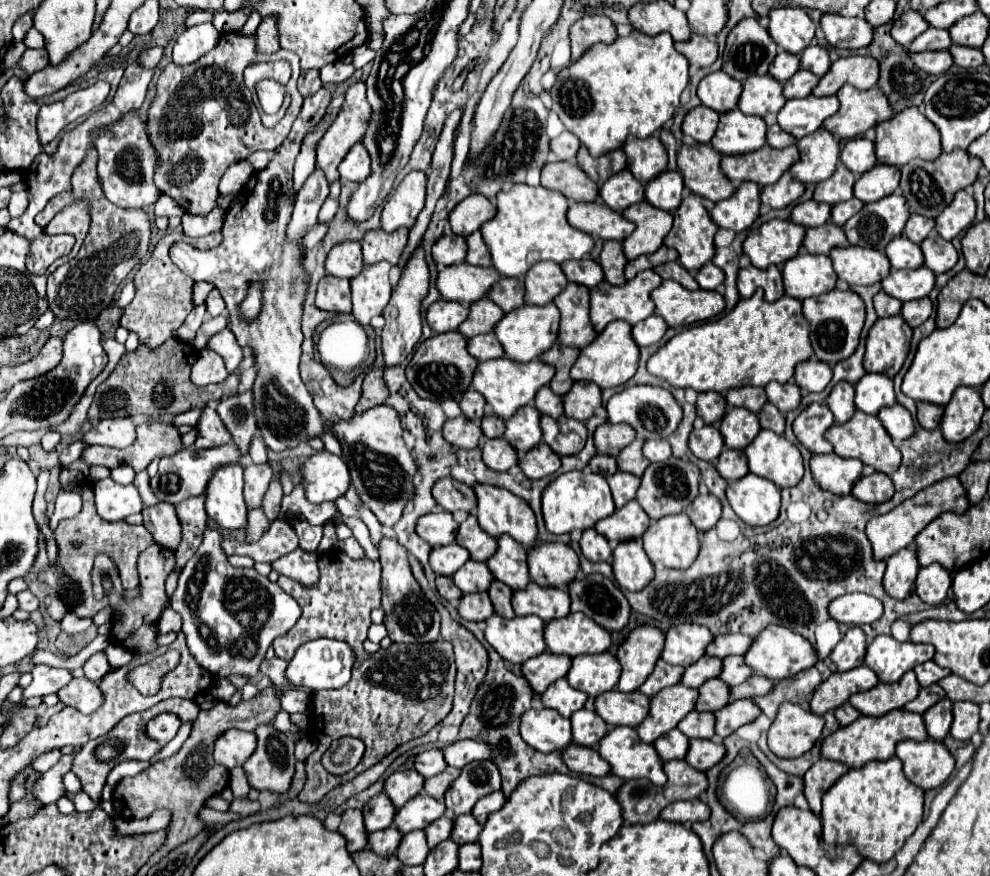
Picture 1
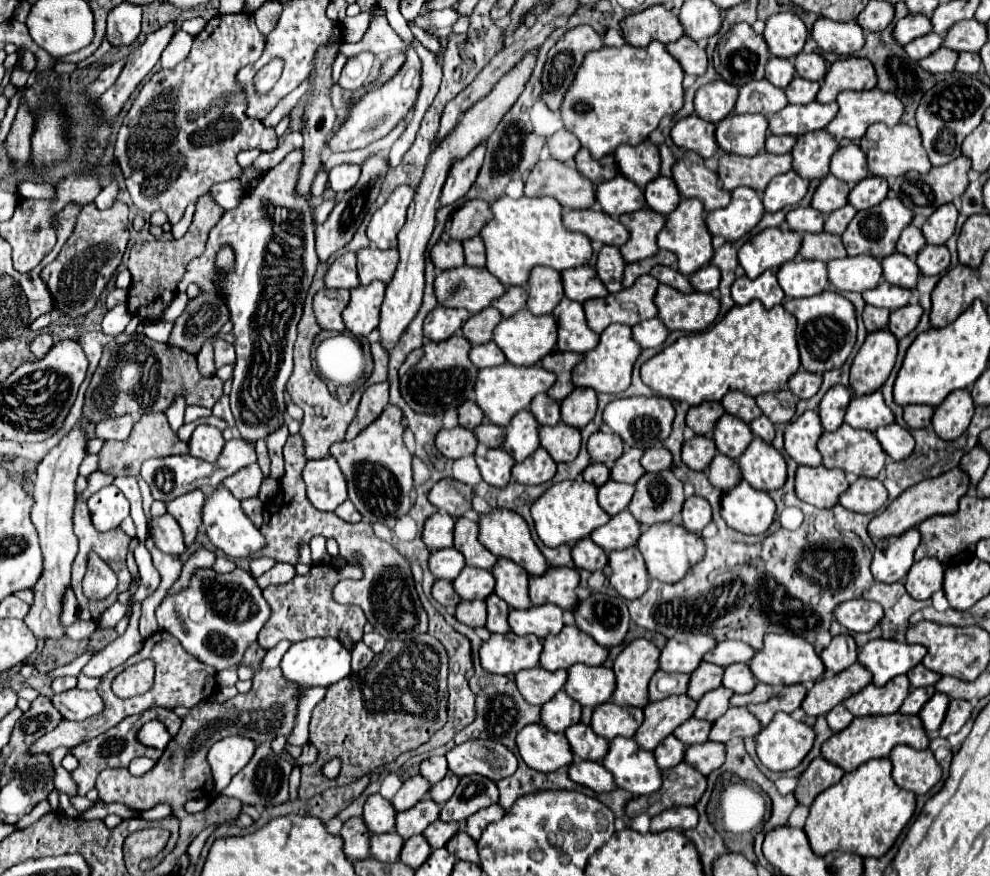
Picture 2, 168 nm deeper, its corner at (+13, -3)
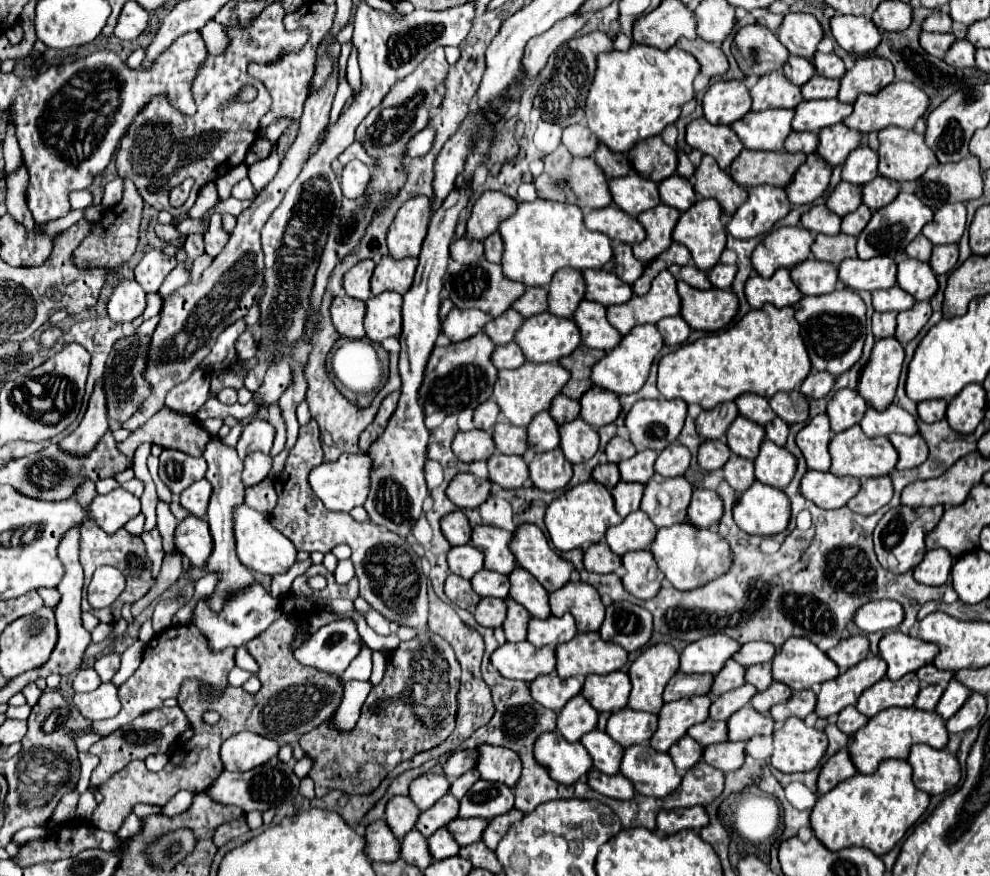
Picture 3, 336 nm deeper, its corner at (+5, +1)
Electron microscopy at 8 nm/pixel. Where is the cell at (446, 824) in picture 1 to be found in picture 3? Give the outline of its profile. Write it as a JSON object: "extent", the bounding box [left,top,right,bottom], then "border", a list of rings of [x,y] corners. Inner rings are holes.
{"extent":[447,819,487,847],"border":[[[453,819],[447,829],[451,831],[451,835],[455,835],[455,841],[465,847],[465,845],[471,845],[471,843],[477,843],[481,841],[483,837],[483,831],[487,829],[487,821],[485,819]]]}

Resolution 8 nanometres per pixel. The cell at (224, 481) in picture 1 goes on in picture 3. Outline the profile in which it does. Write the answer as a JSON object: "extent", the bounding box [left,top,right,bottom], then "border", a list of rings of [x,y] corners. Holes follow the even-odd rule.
{"extent":[235,503,297,577],"border":[[[245,503],[235,509],[235,539],[237,539],[239,561],[245,567],[249,567],[253,571],[259,571],[263,575],[273,577],[273,575],[285,573],[297,561],[295,545],[287,537],[279,535],[279,531],[275,531],[275,527],[271,527],[267,515],[249,509]]]}

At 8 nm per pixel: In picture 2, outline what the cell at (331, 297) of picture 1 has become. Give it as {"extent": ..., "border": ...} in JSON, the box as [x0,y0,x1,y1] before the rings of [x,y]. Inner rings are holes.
{"extent":[313,289,349,331],"border":[[[347,289],[317,291],[317,295],[313,297],[313,313],[315,313],[321,329],[329,329],[329,331],[343,331],[345,329],[343,319],[341,319],[341,311],[345,309],[347,299],[349,299]]]}

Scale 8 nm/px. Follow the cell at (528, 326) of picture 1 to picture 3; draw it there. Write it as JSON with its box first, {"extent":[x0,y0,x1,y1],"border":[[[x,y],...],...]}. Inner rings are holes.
{"extent":[515,313,581,363],"border":[[[551,313],[533,315],[523,323],[515,343],[531,363],[553,363],[571,355],[581,343],[581,331],[573,319],[559,319]]]}

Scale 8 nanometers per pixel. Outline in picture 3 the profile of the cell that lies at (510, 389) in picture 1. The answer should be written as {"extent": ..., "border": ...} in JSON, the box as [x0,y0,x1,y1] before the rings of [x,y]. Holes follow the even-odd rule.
{"extent":[495,363,571,427],"border":[[[525,363],[519,369],[503,369],[499,371],[499,379],[495,383],[495,401],[501,407],[501,415],[517,425],[517,427],[527,427],[531,423],[531,419],[541,413],[541,411],[549,411],[551,409],[551,401],[555,395],[561,393],[563,385],[571,379],[571,373],[561,367],[559,363],[547,363],[547,365],[533,365],[533,363]]]}

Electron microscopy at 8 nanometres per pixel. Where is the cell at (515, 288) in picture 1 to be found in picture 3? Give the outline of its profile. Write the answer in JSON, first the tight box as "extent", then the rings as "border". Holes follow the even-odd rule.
{"extent":[513,287,547,317],"border":[[[527,287],[525,295],[513,303],[513,309],[525,317],[533,317],[547,311],[547,287]]]}

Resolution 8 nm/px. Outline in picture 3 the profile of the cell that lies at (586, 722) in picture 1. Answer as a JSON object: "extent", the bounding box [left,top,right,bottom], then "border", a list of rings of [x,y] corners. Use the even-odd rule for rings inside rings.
{"extent":[581,731,623,775],"border":[[[591,731],[591,735],[583,735],[581,743],[589,751],[589,755],[595,763],[595,769],[599,769],[607,775],[619,773],[623,747],[619,747],[619,743],[615,743],[607,733]]]}

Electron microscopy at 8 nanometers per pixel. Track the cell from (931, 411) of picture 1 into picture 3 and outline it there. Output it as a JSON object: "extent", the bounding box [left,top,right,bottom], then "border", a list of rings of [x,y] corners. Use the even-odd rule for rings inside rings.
{"extent":[919,399,947,423],"border":[[[943,399],[921,401],[919,403],[919,417],[925,423],[935,423],[945,417],[945,409],[947,409],[947,401],[943,401]]]}

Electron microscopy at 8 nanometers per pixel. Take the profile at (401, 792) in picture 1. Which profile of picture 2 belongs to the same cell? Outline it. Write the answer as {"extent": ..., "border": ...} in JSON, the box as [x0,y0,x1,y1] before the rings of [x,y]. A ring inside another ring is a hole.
{"extent":[391,775,429,811],"border":[[[415,775],[415,777],[409,777],[401,789],[395,793],[395,797],[391,799],[395,811],[405,811],[409,807],[413,807],[415,803],[419,803],[423,799],[423,795],[429,791],[429,783],[421,777],[421,775]]]}

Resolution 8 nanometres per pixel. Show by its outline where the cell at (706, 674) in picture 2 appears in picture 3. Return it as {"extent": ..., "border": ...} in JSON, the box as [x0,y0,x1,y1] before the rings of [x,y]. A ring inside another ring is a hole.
{"extent":[711,659,745,699],"border":[[[731,659],[731,661],[727,661],[727,667],[719,675],[715,675],[711,699],[715,699],[721,693],[727,693],[735,687],[741,687],[743,683],[745,683],[745,667],[739,665],[735,659]]]}

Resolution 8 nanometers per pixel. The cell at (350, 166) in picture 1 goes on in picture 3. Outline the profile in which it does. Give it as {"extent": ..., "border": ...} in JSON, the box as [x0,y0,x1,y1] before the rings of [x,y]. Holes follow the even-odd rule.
{"extent":[341,161,371,199],"border":[[[361,161],[347,163],[343,169],[343,177],[341,177],[343,197],[361,199],[367,185],[369,185],[369,179],[371,179],[371,171],[367,165],[363,165]]]}

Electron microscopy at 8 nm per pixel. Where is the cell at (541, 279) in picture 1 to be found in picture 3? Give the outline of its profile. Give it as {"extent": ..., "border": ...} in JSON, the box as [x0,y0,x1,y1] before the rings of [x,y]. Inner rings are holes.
{"extent":[549,271,585,317],"border":[[[557,271],[549,285],[549,313],[557,317],[573,317],[585,297],[585,279],[581,271]]]}

